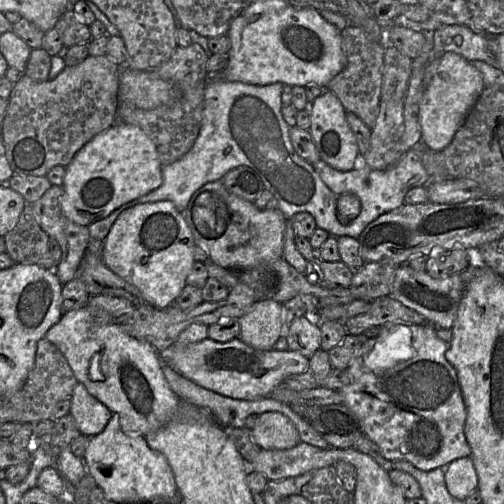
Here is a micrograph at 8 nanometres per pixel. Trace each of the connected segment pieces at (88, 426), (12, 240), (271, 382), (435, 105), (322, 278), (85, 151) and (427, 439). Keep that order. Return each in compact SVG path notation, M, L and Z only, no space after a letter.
M79 382L71 395L69 413L73 416L80 433L88 437L102 432L112 417L112 412Z
M27 204L15 227L4 235L6 251L15 263L35 264L54 270L56 263L49 251L49 236L35 219L31 204Z
M239 337L227 342L217 342L206 338L200 342L187 345L172 345L160 352L164 364L170 365L177 373L190 379L197 385L227 396L240 400L256 400L268 397L288 376L305 373L309 368L309 359L297 351L278 351L275 349L261 351L244 343Z
M452 52L441 54L437 58L436 71L426 85L419 107L418 119L423 145L435 151L441 151L448 146L483 89L483 76L471 62Z
M316 255L308 261L304 274L308 281L326 289L348 288L353 279L354 270L344 262L328 262Z
M116 123L84 145L66 167L61 198L62 214L71 222L88 227L113 211L163 183L163 165L151 138L139 127Z
M398 319L398 320L395 320L393 322L386 323L383 326L373 326L373 327L381 327L380 333L376 337L370 338L364 344L362 344L362 347L359 350L358 355L351 361L350 365L346 368L346 370L349 374L349 384L342 387L339 390L342 397L343 397L343 404L345 404L357 417L357 419L360 423L363 435L368 437L373 443L375 443L379 447L382 455L386 459L388 459L392 462L397 461L397 460L405 460L405 461L408 461L411 464L413 464L416 468L418 468L420 470L423 470L423 471L433 470L433 469L438 468L438 467L446 467L450 462L452 462L456 459L471 456L471 448L470 448L470 446L469 446L467 440L466 440L466 436L465 436L465 433L464 433L464 426L465 426L465 421L466 421L466 406L465 406L465 403L464 403L464 399L463 399L463 396L462 396L462 391L461 391L460 384L459 384L459 381L458 381L457 372L454 369L454 367L445 358L445 352L449 348L449 343L443 341L440 338L438 338L438 336L436 334L436 330L434 328L428 326L426 323L423 323L423 324L420 324L420 325L415 325L415 324L406 322L404 320Z

